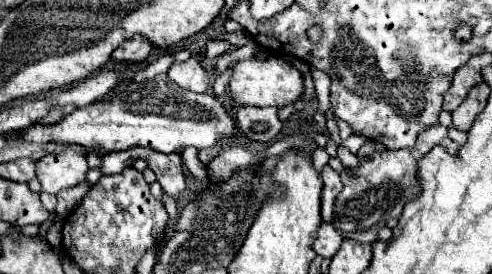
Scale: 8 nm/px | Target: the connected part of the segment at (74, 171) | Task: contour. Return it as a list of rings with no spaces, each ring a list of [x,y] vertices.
[[[64,151],[60,155],[44,155],[36,163],[36,175],[42,183],[42,191],[58,195],[64,189],[76,187],[86,179],[86,157],[76,151]]]

